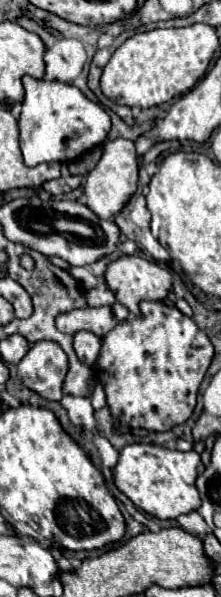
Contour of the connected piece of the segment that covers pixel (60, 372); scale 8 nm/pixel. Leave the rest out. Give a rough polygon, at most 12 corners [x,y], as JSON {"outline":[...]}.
{"outline":[[54,341],[30,347],[20,381],[48,401],[62,399],[68,357]]}

